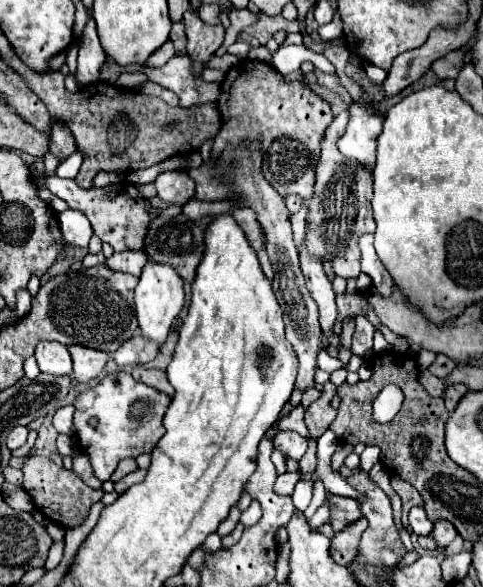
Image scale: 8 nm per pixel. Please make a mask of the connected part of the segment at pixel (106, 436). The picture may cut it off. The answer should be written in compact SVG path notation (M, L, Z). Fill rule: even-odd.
M114 373L104 377L94 389L84 391L74 407L74 427L84 453L88 453L94 473L98 479L108 481L118 463L126 457L138 457L142 453L152 453L158 439L164 435L162 419L168 411L170 399L160 391L134 381L132 375ZM90 417L98 419L98 425L92 427Z

